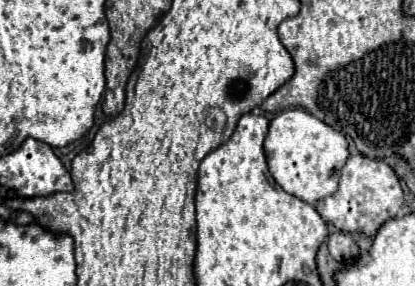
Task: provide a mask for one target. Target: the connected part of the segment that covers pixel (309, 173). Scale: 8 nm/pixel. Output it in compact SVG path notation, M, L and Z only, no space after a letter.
M286 109L270 121L264 139L264 155L270 175L286 193L316 205L338 189L340 169L348 159L348 141L342 133L334 131L314 115L302 109Z

